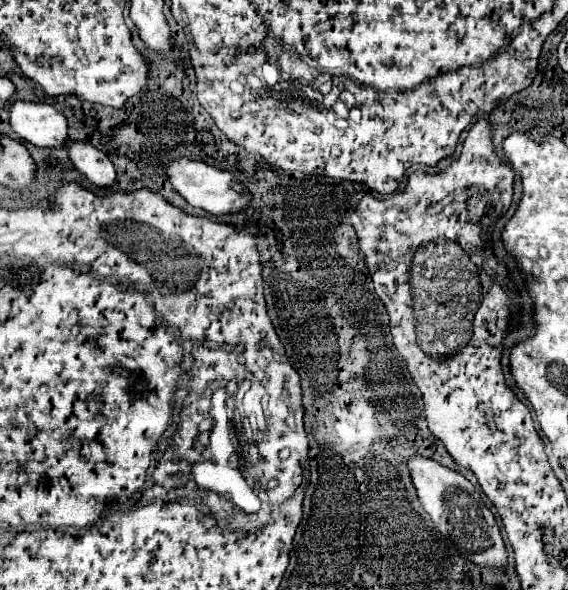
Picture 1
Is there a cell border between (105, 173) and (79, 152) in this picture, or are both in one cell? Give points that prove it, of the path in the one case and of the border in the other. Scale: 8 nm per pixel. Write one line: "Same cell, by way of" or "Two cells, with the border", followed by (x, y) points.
Same cell, by way of (89, 161)

